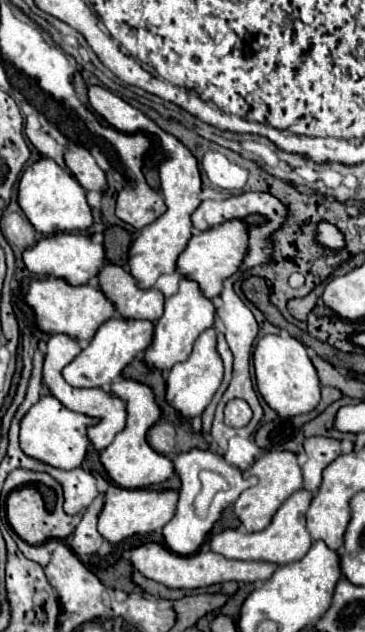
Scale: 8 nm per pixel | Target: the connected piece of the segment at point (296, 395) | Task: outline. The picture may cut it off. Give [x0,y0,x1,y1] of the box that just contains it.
[253,334,319,418]

